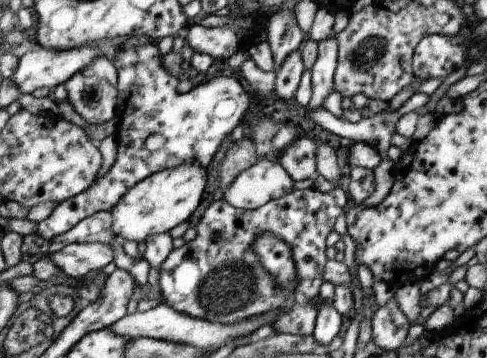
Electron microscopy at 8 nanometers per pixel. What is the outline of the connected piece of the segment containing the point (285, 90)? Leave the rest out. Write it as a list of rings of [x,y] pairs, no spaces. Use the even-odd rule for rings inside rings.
[[[299,50],[290,52],[275,72],[272,95],[276,96],[282,102],[289,99],[291,100],[291,98],[294,99],[294,94],[303,70]]]

